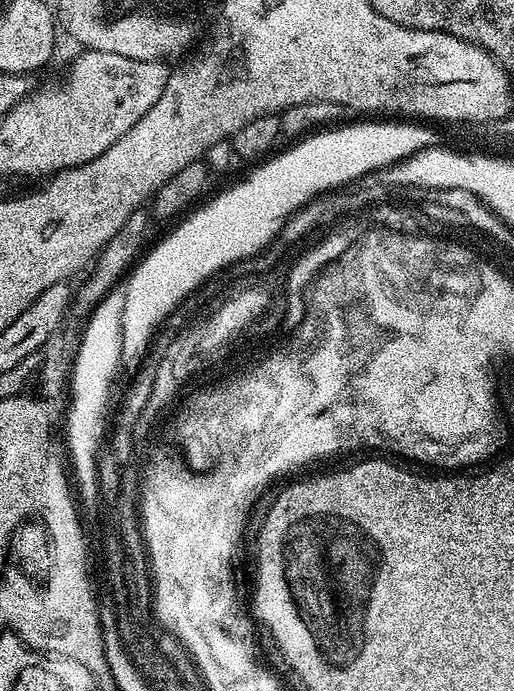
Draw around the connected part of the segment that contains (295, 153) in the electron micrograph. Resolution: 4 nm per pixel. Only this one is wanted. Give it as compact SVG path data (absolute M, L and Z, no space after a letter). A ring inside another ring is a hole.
M396 123L400 124L352 124L349 128L336 126L331 130L320 130L293 143L296 145L286 149L281 156L273 155L265 159L256 166L261 168L254 169L241 184L226 189L205 208L197 207L197 212L189 220L181 219L181 224L157 248L149 247L143 259L131 269L136 274L135 280L182 280L182 292L190 290L195 293L202 283L223 273L229 265L263 252L279 235L288 208L296 208L308 192L316 192L316 188L324 188L324 184L336 184L336 180L348 180L348 176L356 176L356 172L372 168L372 164L384 164L384 160L393 163L396 156L421 152L424 148L434 148L441 143L439 134L431 132L428 129L431 127L423 123Z

